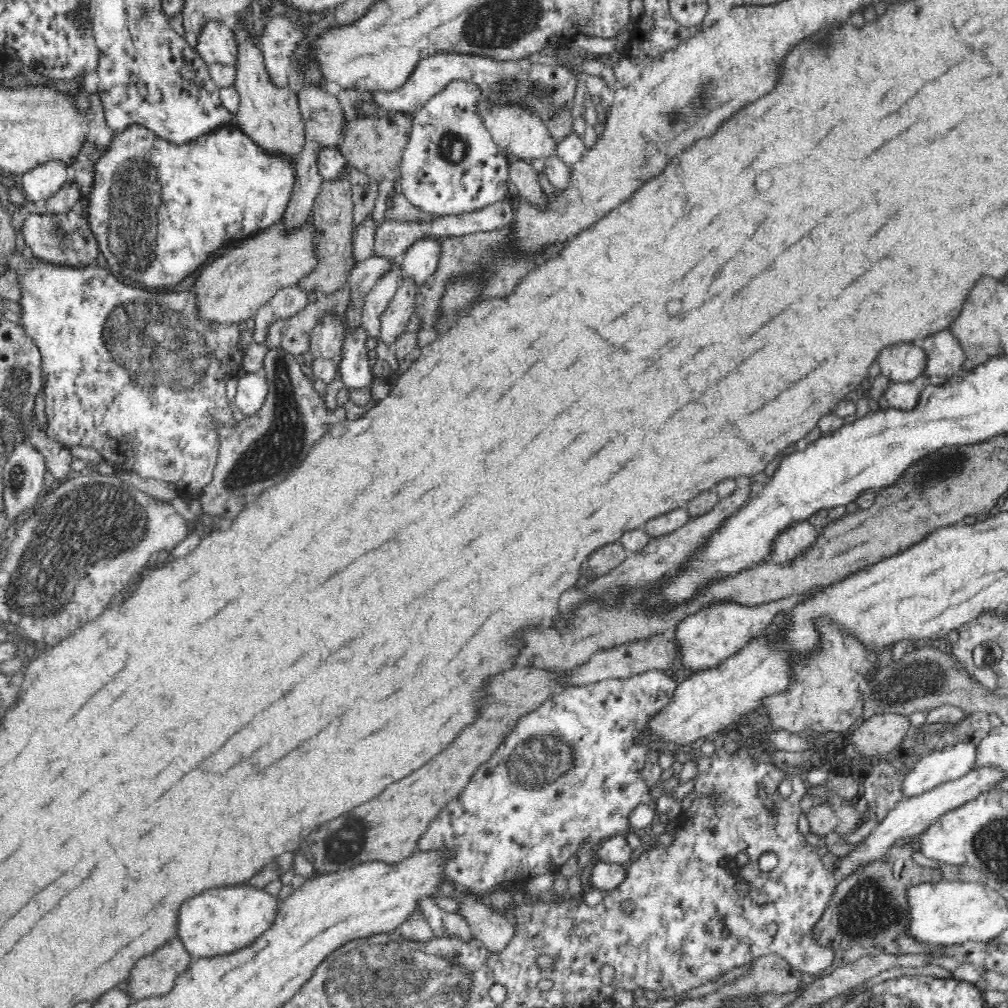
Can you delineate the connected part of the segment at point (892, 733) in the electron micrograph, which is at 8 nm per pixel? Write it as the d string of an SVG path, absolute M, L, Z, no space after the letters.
M879 712L863 720L862 724L851 735L850 742L856 747L856 755L861 758L860 761L868 762L872 759L870 757L875 757L876 762L879 757L900 745L912 728L913 724L911 723L909 715L896 712Z

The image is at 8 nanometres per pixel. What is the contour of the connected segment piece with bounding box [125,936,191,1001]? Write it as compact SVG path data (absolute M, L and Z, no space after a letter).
M177 937L168 938L164 946L158 946L154 952L144 954L134 962L126 978L125 993L134 1001L166 994L176 975L190 960Z

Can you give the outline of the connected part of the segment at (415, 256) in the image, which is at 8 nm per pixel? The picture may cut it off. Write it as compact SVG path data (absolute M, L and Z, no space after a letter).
M422 235L413 240L402 254L405 274L414 276L420 284L431 278L439 270L443 247L444 237L440 235Z

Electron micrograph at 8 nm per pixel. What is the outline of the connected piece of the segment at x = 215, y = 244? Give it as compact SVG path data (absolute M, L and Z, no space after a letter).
M234 125L199 136L196 141L184 145L166 143L151 134L150 131L142 129L141 126L130 126L129 130L114 135L114 138L104 146L104 150L100 153L90 219L87 222L96 237L102 256L107 260L112 275L115 277L124 276L124 279L128 278L132 282L140 282L144 286L156 286L156 288L158 286L172 286L203 266L204 262L211 260L213 253L216 255L216 251L220 251L220 248L228 247L232 240L250 239L251 236L277 224L290 201L297 173L297 158L293 154L269 150L256 143L252 138L249 138L248 134Z

